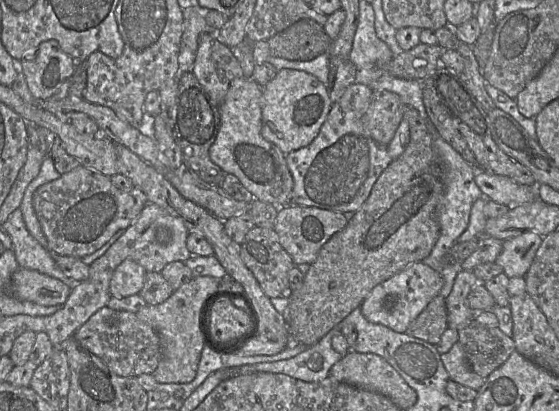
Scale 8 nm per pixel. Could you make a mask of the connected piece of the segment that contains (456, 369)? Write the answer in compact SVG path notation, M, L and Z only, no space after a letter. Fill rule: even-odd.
M458 341L447 353L441 355L441 360L450 380L477 391L484 384L485 379L469 366L462 345Z

